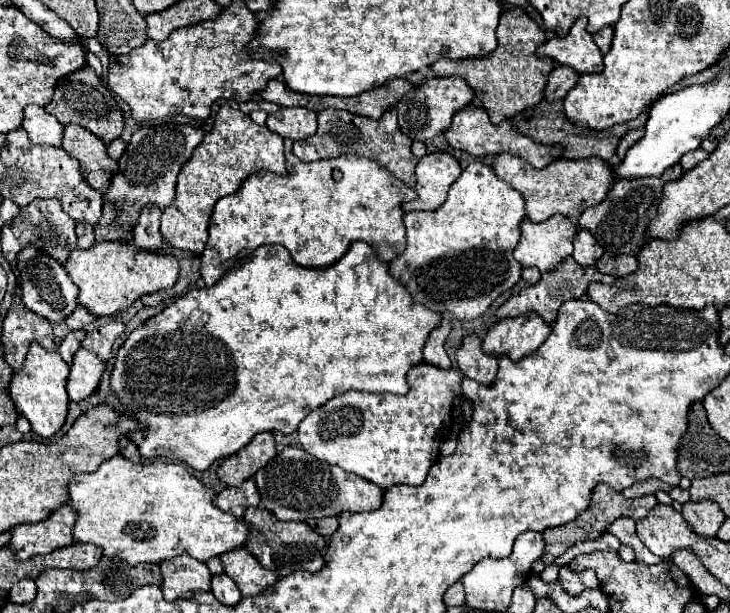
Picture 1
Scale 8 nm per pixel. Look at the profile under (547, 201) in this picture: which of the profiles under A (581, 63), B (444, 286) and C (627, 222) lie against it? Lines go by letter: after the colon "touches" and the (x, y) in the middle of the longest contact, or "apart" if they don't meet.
A: apart
B: touches (512, 187)
C: touches (597, 203)

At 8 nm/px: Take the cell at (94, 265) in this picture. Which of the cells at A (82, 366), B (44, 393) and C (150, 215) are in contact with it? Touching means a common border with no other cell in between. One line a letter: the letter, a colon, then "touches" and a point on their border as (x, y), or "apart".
A: apart
B: apart
C: touches (146, 248)

